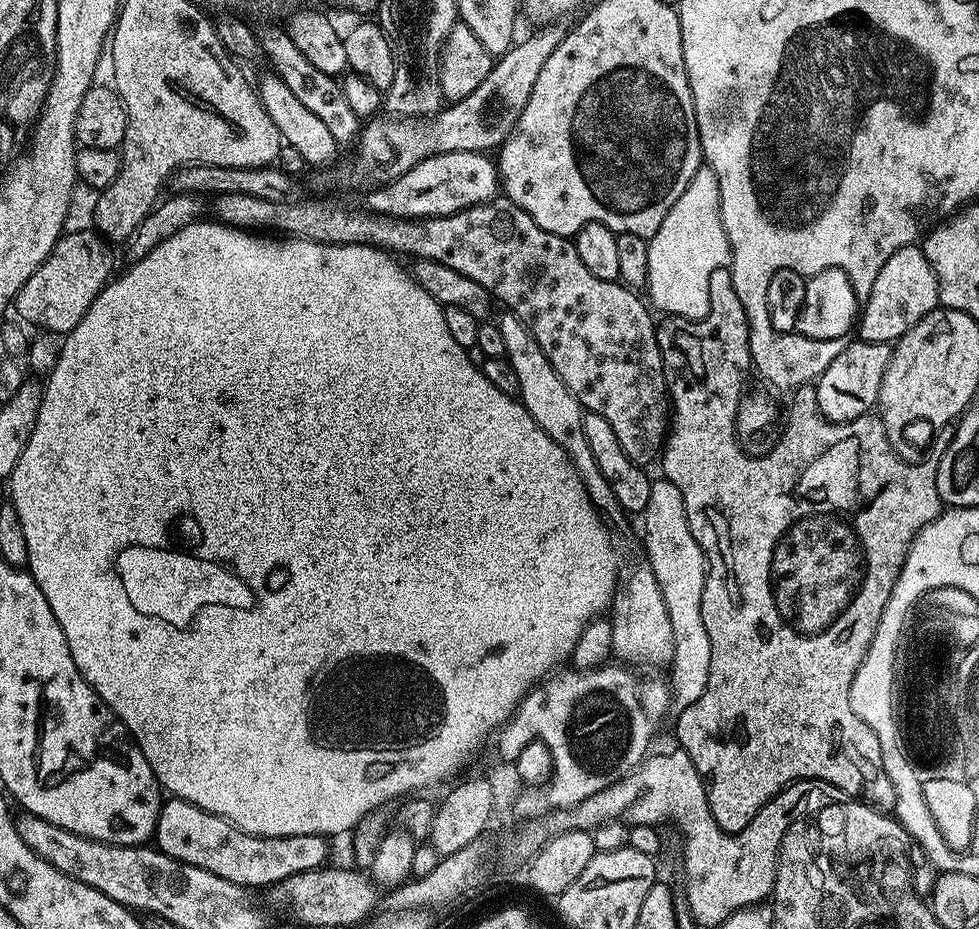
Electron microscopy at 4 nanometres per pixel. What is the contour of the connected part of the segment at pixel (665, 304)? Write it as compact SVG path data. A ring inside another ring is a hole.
M701 166L694 174L694 178L690 178L686 190L678 194L678 202L670 206L670 214L662 218L662 226L658 226L656 233L648 240L648 249L650 250L650 270L646 296L649 296L647 299L651 307L661 308L668 316L701 320L710 310L710 274L714 274L714 270L719 268L729 267L732 263L730 242L726 238L726 230L720 217L718 178L712 168Z

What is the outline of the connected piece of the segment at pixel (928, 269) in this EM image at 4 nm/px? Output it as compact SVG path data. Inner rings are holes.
M908 244L890 254L890 258L886 258L886 266L878 270L878 278L874 278L874 286L858 312L859 339L891 345L939 304L940 295L932 264L926 262L923 247Z

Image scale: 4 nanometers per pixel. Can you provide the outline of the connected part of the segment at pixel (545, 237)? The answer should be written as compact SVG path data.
M218 194L211 197L210 203L212 203L212 212L216 215L213 217L219 223L228 224L232 228L255 230L260 234L283 234L288 238L313 240L319 244L357 244L358 246L382 248L393 254L405 252L406 255L412 256L411 258L416 260L433 260L442 266L450 266L450 270L458 270L458 274L466 274L466 278L474 278L474 282L478 282L478 286L482 286L492 295L493 301L500 303L501 300L508 307L505 309L511 315L517 316L527 326L532 337L538 342L538 346L542 346L542 354L546 354L546 358L550 358L550 366L554 366L554 374L558 374L558 378L562 378L562 382L566 382L566 390L570 390L570 394L574 394L574 398L580 403L581 408L594 414L602 414L602 418L606 418L606 422L610 422L610 427L613 428L614 435L618 437L622 450L626 450L626 454L634 463L648 466L648 463L655 456L657 459L661 455L670 427L670 397L664 378L664 359L660 357L660 347L656 341L657 321L655 319L652 321L651 314L653 315L653 313L650 311L649 305L643 299L640 301L636 297L639 295L633 289L625 288L623 284L615 280L594 278L594 274L590 274L590 270L586 270L582 258L578 258L576 245L569 237L550 234L550 230L542 230L542 226L538 226L538 222L534 222L534 218L530 218L530 214L526 214L526 210L522 210L507 198L493 198L486 204L475 204L449 216L405 218L375 212L363 203L360 203L361 205L347 204L346 201L339 200L336 196L324 196L328 194L312 195L316 196L310 197L309 200L292 200L293 198L271 200L270 198L254 198L254 194Z

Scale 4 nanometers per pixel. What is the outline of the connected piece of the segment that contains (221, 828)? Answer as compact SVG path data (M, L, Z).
M168 798L160 805L154 844L170 858L210 870L245 890L264 890L294 874L321 867L327 861L329 841L323 836L252 836L190 802Z

